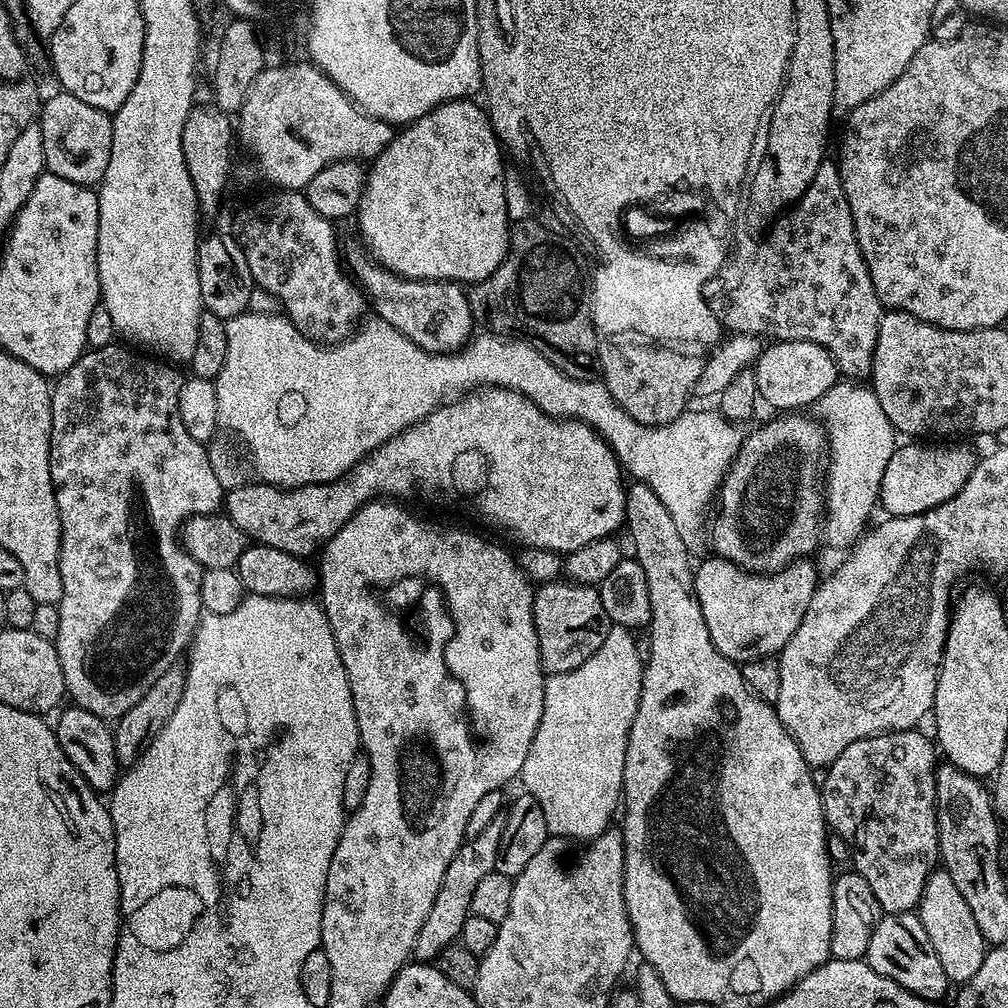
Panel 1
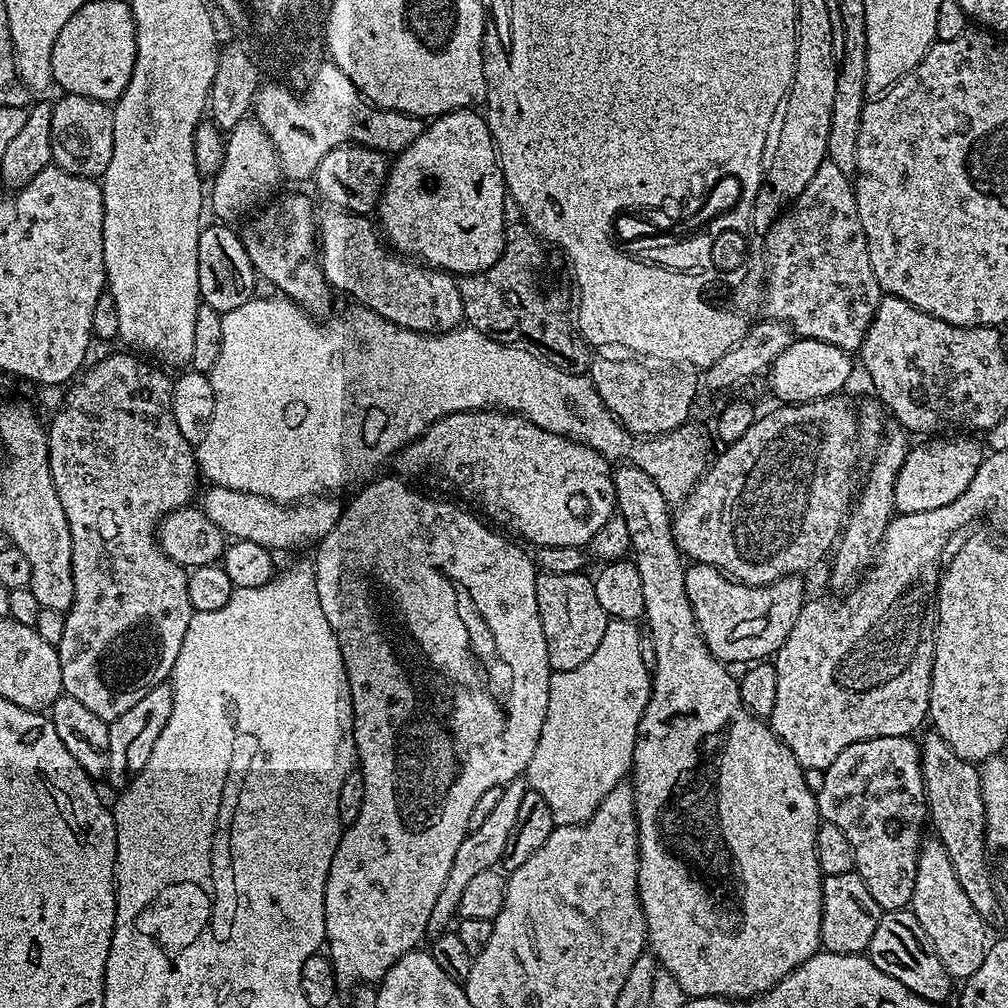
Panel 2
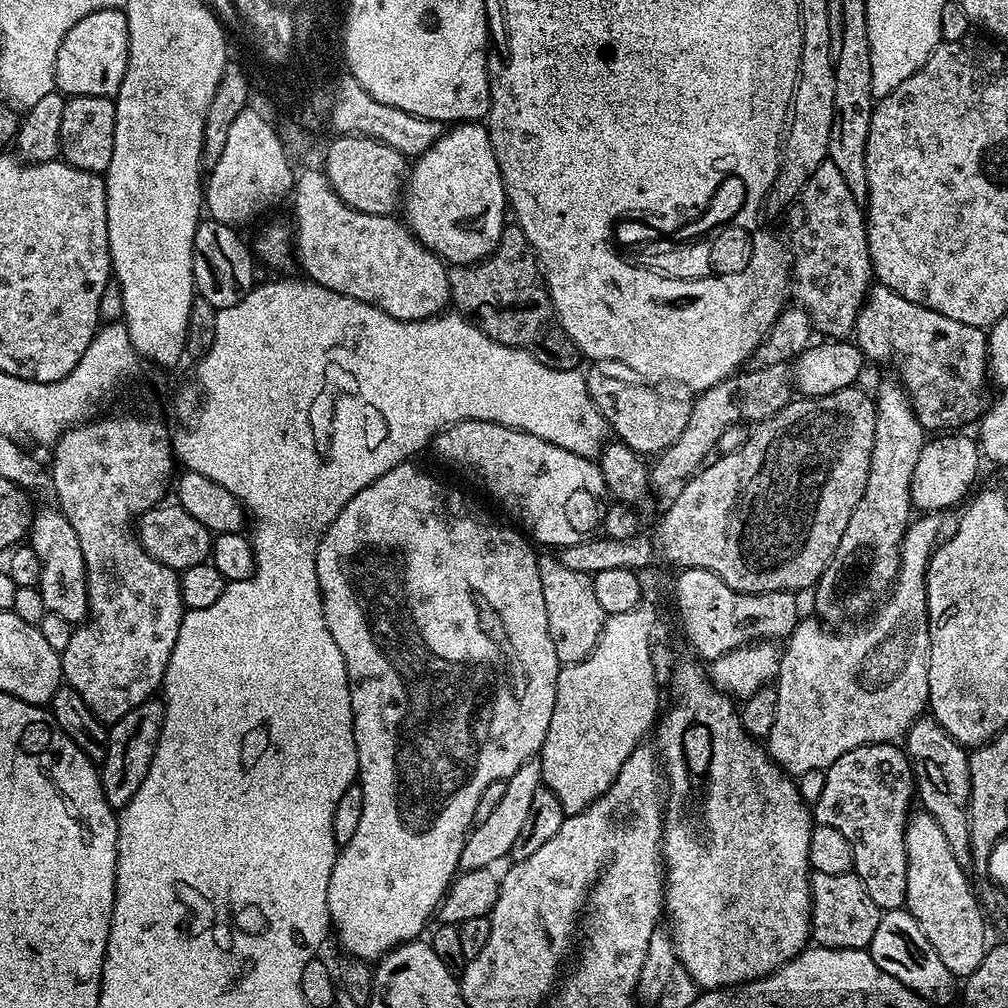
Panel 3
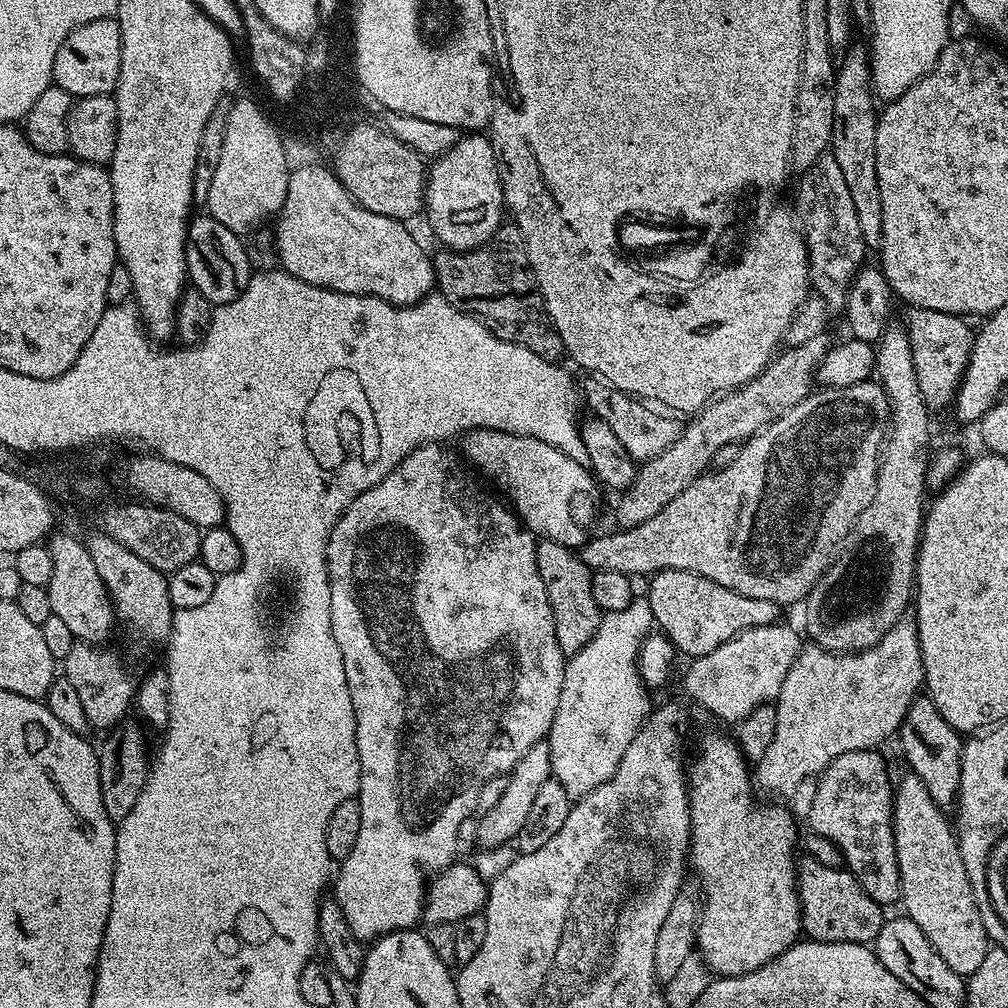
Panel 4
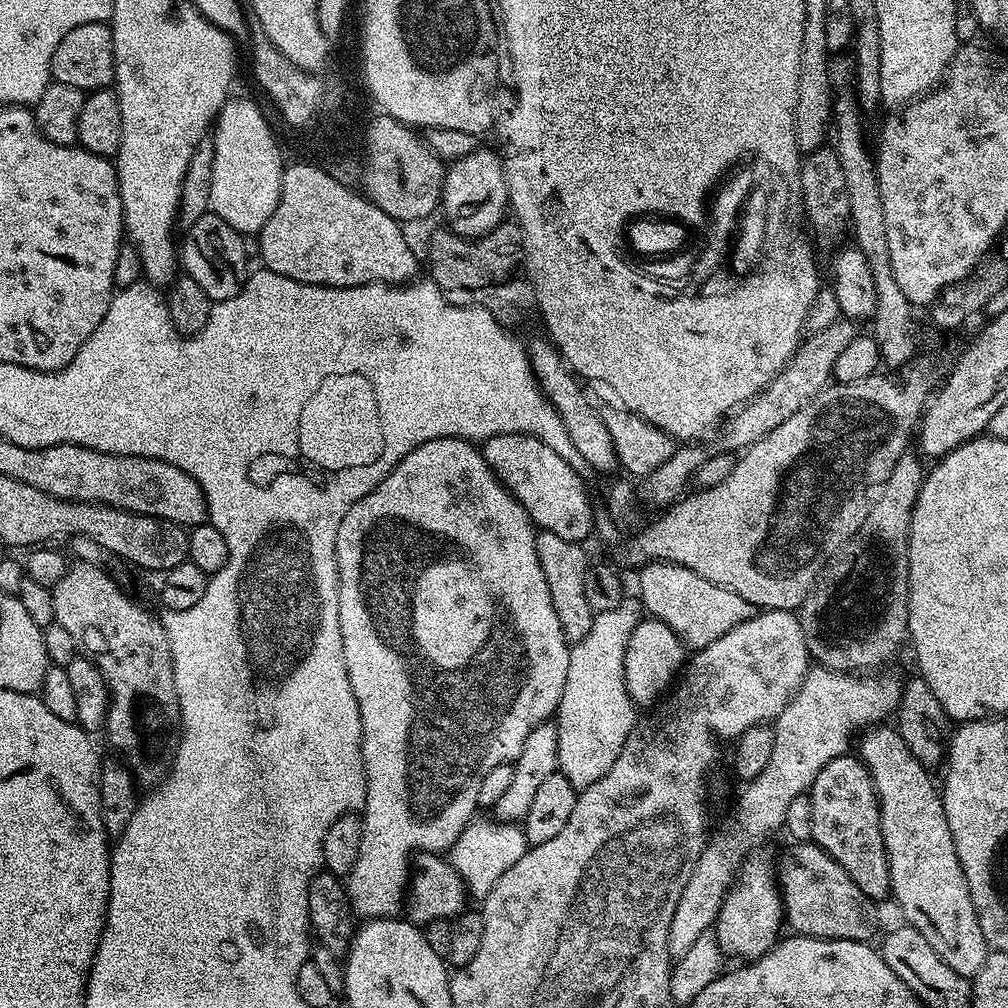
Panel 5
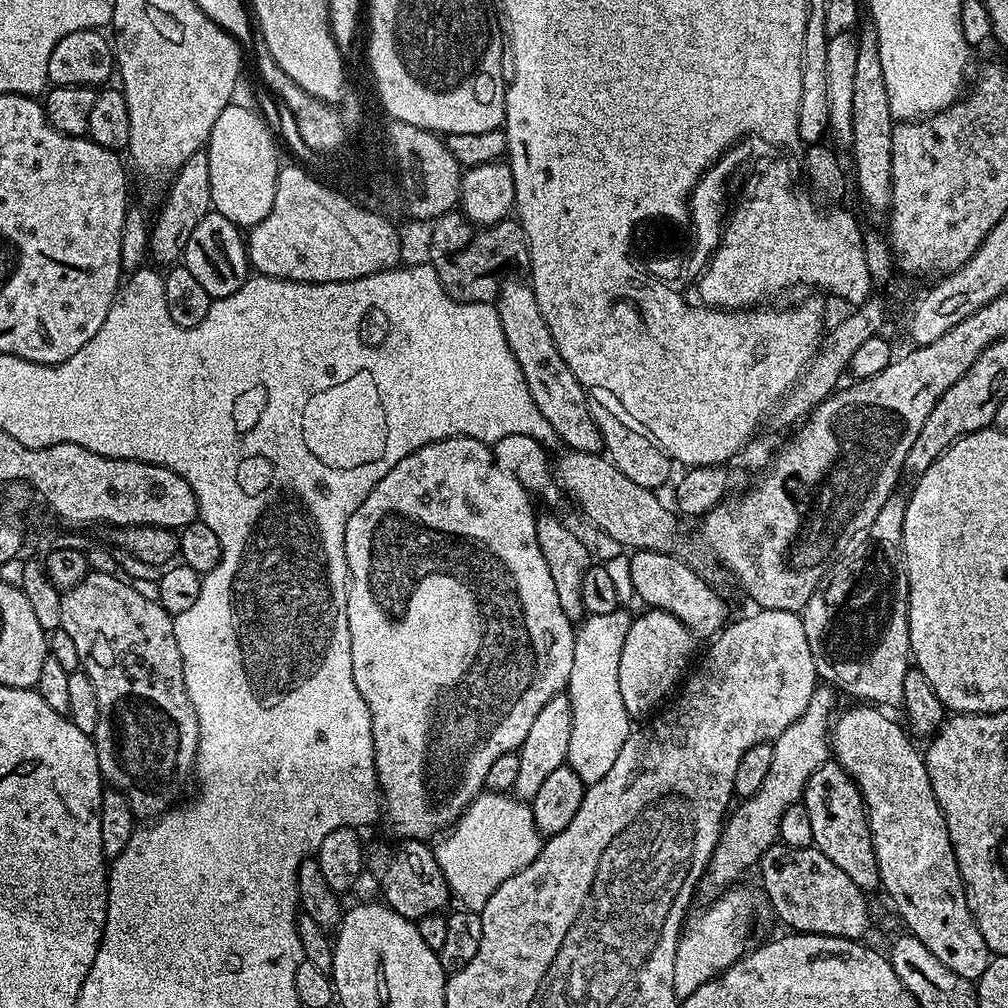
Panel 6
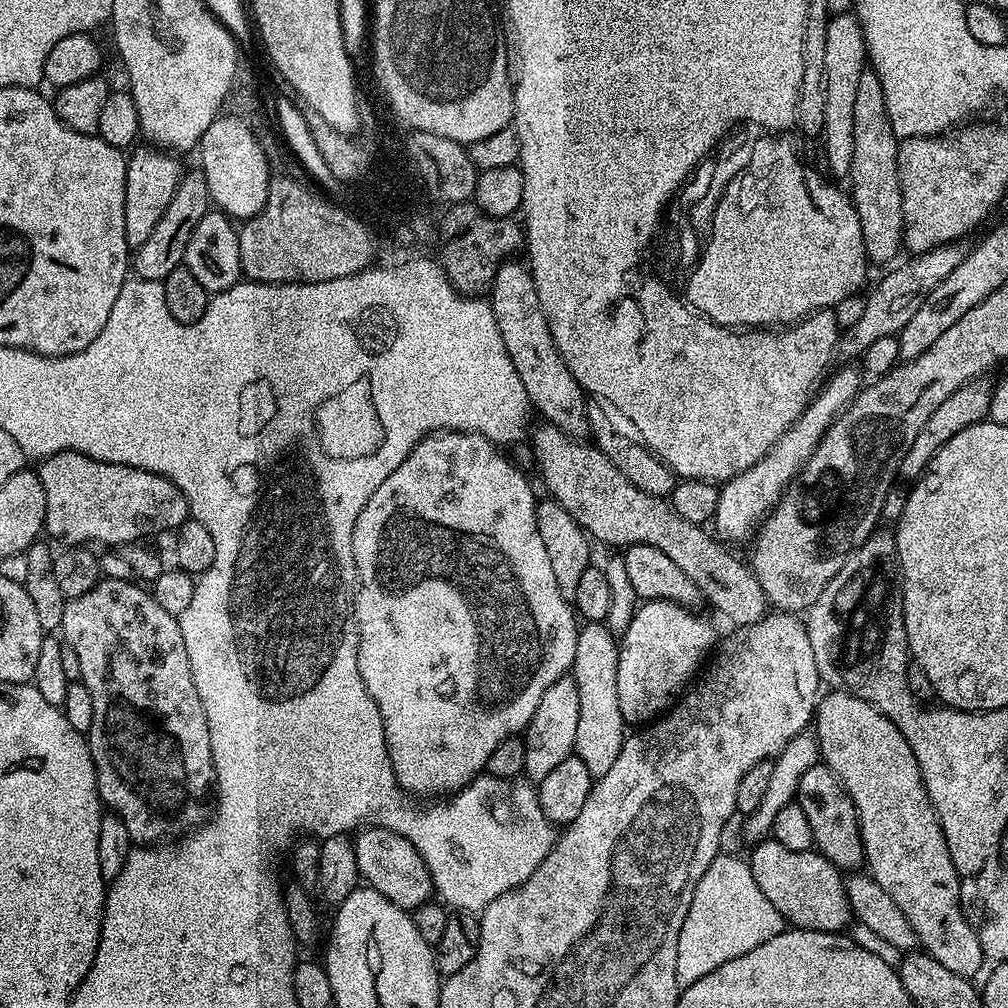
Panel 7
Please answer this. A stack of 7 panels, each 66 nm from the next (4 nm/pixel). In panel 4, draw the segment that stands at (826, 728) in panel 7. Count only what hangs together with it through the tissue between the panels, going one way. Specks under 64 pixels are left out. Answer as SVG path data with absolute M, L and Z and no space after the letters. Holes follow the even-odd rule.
M905 774L894 788L892 797L892 829L894 830L894 846L898 854L898 870L900 871L900 900L904 904L903 911L909 920L915 922L918 930L926 934L930 946L938 950L942 962L950 966L962 977L970 977L978 966L982 966L982 958L986 958L990 941L982 926L982 914L978 914L978 906L974 898L974 890L970 886L970 878L966 878L966 866L962 866L960 841L956 839L953 825L946 817L945 809L939 808L930 798L926 786L917 776Z

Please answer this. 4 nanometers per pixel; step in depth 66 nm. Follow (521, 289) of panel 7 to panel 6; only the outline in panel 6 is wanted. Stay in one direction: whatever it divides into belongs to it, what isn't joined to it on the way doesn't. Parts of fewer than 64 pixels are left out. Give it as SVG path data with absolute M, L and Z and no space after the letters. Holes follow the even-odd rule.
M505 279L495 297L494 307L506 334L508 349L512 351L522 370L522 378L526 378L530 398L534 398L534 406L542 410L542 418L546 418L546 422L554 426L557 441L561 445L564 443L563 447L568 450L599 453L604 443L590 414L589 393L578 382L578 378L574 378L562 354L558 354L558 346L554 346L554 338L546 326L546 318L542 318L542 310L538 310L531 283L524 281L523 284L520 280Z

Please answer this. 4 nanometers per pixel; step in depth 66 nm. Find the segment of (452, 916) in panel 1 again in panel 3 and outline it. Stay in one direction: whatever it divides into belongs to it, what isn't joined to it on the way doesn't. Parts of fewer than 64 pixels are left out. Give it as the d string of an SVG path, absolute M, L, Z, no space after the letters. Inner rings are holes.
M539 759L527 760L514 774L506 780L506 794L498 802L498 807L486 818L486 822L475 825L464 839L460 855L460 872L469 872L479 868L492 868L495 860L507 857L514 846L514 838L518 838L522 825L526 823L528 811L534 798L534 790L542 787Z

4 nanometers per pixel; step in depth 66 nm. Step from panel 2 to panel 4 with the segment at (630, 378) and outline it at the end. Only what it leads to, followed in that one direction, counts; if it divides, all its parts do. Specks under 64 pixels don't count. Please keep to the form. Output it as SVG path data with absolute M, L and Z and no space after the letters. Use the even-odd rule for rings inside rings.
M592 378L589 380L592 381L585 388L583 385L582 388L583 399L586 404L586 399L588 399L589 406L596 411L593 412L595 419L606 422L606 426L610 426L610 430L614 430L614 435L622 442L622 446L626 446L626 454L630 454L633 460L643 462L650 458L658 458L658 454L662 454L662 450L670 450L670 446L674 446L674 442L678 442L682 431L681 421L671 420L671 418L676 418L649 406L639 398L629 396L627 392L620 392L603 379Z

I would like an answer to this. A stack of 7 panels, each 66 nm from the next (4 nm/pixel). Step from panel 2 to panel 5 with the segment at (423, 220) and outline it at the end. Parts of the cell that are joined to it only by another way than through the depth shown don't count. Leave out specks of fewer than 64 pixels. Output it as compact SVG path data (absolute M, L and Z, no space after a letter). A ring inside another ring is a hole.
M477 146L466 158L451 161L444 174L442 213L447 227L465 238L479 238L498 227L509 207L504 181L504 164L499 155L484 146Z

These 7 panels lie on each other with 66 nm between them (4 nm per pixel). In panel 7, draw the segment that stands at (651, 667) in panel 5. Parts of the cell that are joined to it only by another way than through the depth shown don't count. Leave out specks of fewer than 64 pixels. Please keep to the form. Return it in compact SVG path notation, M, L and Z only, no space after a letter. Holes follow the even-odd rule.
M649 600L639 606L641 608L632 616L632 628L626 629L624 637L621 635L618 640L620 646L618 674L616 675L618 706L622 710L624 723L628 726L644 726L657 719L689 687L688 679L696 671L697 673L701 671L702 665L709 659L717 643L716 632L712 629L711 622L703 620L698 613L692 612L696 610L691 607L675 604L673 600Z

